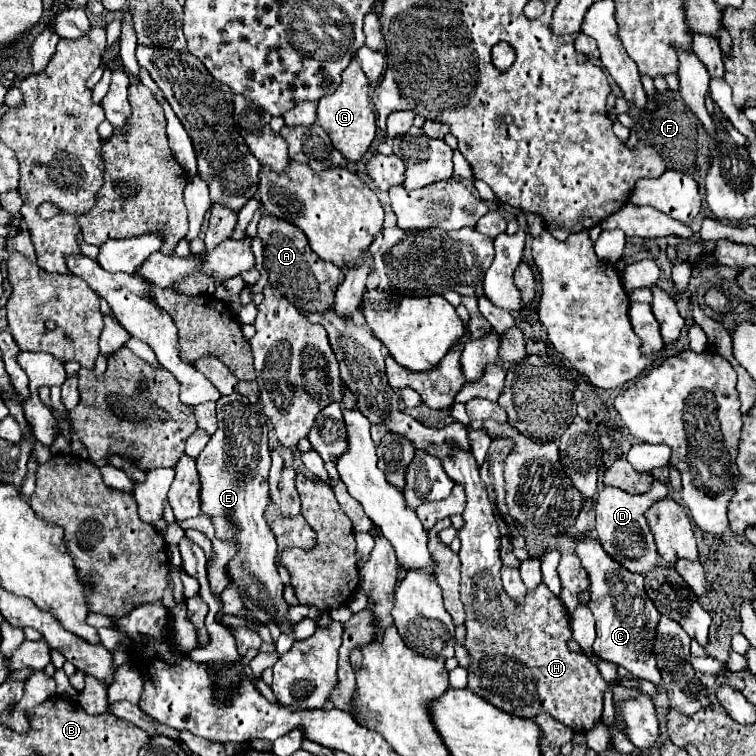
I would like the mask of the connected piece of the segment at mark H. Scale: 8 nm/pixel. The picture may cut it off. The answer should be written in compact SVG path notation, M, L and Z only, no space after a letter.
M455 451L455 455L443 459L441 465L467 493L467 507L463 511L465 525L457 533L461 539L459 557L463 565L461 601L467 613L467 637L463 645L473 657L467 689L511 715L535 719L539 713L549 713L575 733L587 733L601 721L603 693L609 683L589 657L569 651L567 641L573 637L569 613L545 583L541 583L537 591L527 593L519 611L515 611L515 603L507 599L499 583L499 529L473 455Z

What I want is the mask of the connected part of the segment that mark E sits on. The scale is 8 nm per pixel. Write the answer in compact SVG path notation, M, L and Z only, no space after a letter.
M235 393L235 395L225 395L217 401L217 419L219 419L219 429L215 435L209 439L205 449L197 457L197 467L199 467L199 479L201 479L201 503L203 503L203 513L215 515L215 527L227 535L231 527L239 527L239 541L241 541L241 551L235 555L235 559L227 565L227 575L235 585L239 585L241 599L249 611L251 617L259 619L261 623L277 623L281 633L291 633L293 625L287 621L289 615L289 603L283 597L285 583L281 581L277 567L275 567L275 553L277 553L277 543L275 537L265 521L265 509L269 505L269 467L271 467L271 455L267 447L267 425L265 425L265 415L249 405L247 397Z

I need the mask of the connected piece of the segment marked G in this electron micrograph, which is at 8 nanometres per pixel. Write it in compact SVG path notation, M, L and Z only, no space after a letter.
M353 57L351 65L343 71L343 81L337 87L335 93L319 99L317 103L317 123L325 129L325 133L331 137L333 145L347 157L349 161L359 161L365 151L369 149L371 141L375 139L375 113L369 101L369 81L365 73L361 71L359 61Z

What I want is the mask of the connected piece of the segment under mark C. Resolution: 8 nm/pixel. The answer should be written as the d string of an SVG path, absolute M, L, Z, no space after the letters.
M577 537L575 553L581 559L583 569L587 571L591 581L591 599L587 607L597 621L597 639L593 643L593 651L601 659L625 667L637 679L647 679L653 685L659 685L661 675L653 657L653 637L659 621L659 611L645 593L643 577L639 573L625 571L621 563L611 559L599 539Z

